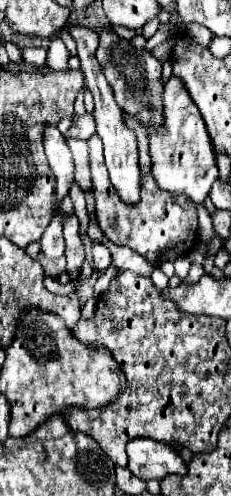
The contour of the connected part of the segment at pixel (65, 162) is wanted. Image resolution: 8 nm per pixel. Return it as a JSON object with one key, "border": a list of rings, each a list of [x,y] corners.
{"border":[[[57,127],[45,129],[45,151],[47,159],[55,177],[55,189],[57,189],[57,205],[53,215],[59,215],[63,199],[69,195],[69,189],[73,185],[73,157],[67,147],[65,137],[59,133]]]}

